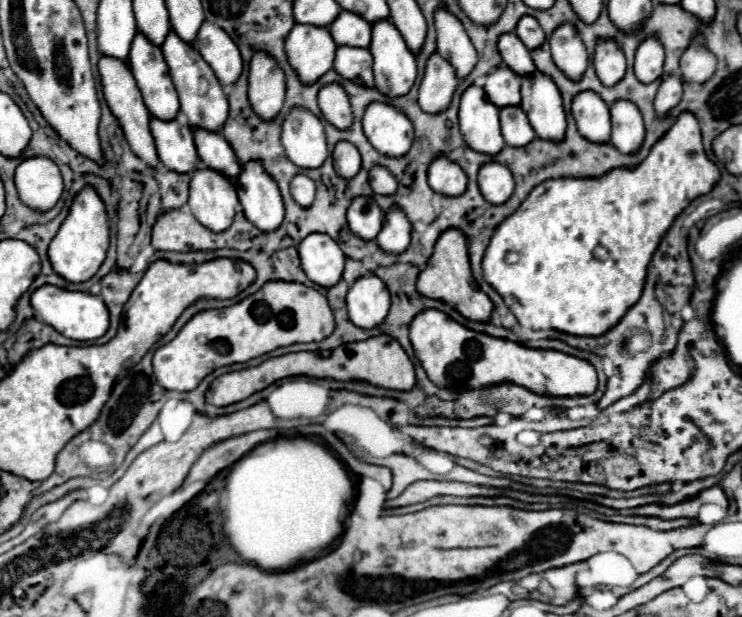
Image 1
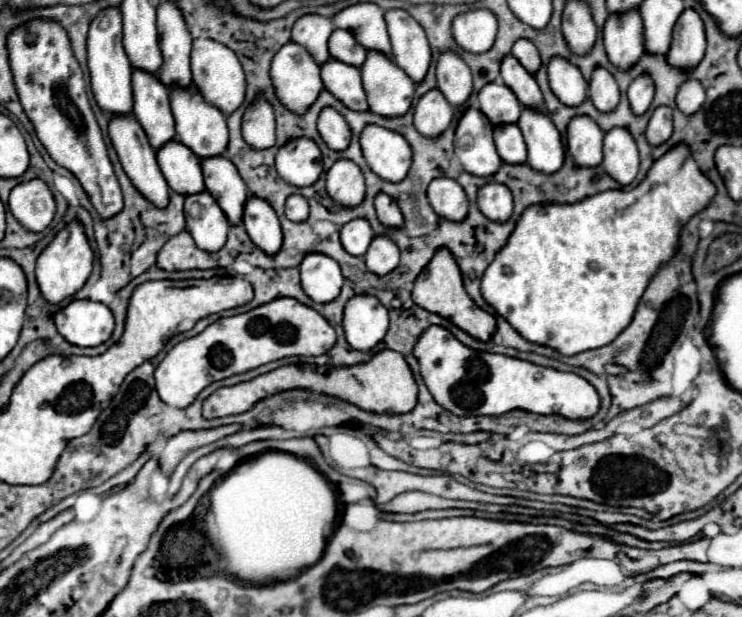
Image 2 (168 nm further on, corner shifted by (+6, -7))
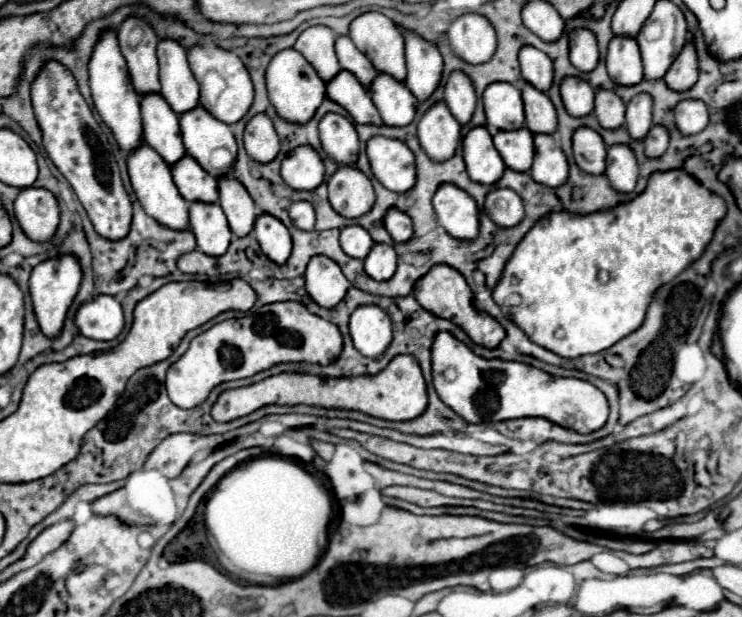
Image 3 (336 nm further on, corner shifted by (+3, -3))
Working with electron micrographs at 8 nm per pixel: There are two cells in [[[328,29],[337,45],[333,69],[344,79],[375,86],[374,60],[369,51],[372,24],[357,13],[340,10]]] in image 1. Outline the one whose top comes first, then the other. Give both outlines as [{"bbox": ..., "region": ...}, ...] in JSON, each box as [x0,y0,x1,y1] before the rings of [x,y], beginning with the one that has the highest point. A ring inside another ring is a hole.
[{"bbox":[328,10,372,48],"region":[[[340,10],[338,17],[328,26],[336,45],[369,48],[372,24],[357,13]]]},{"bbox":[333,45,375,87],"region":[[[339,45],[335,51],[333,69],[344,79],[373,87],[375,86],[373,63],[369,48]]]}]

